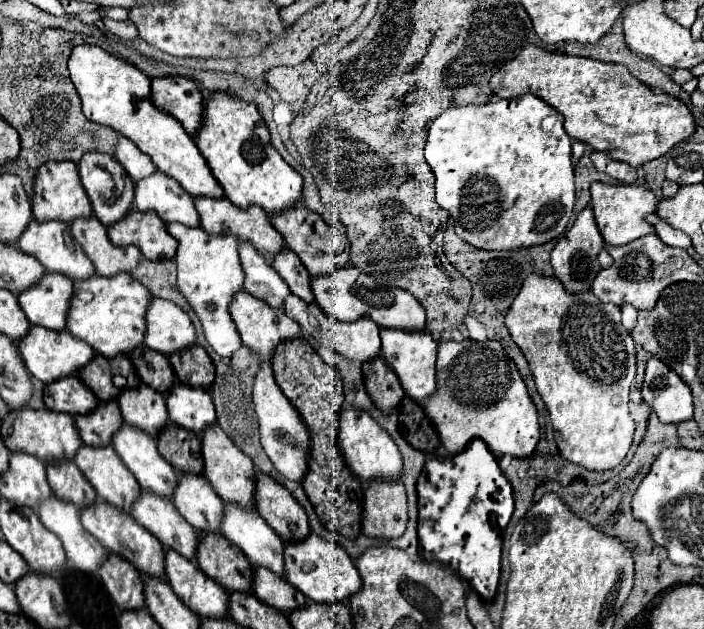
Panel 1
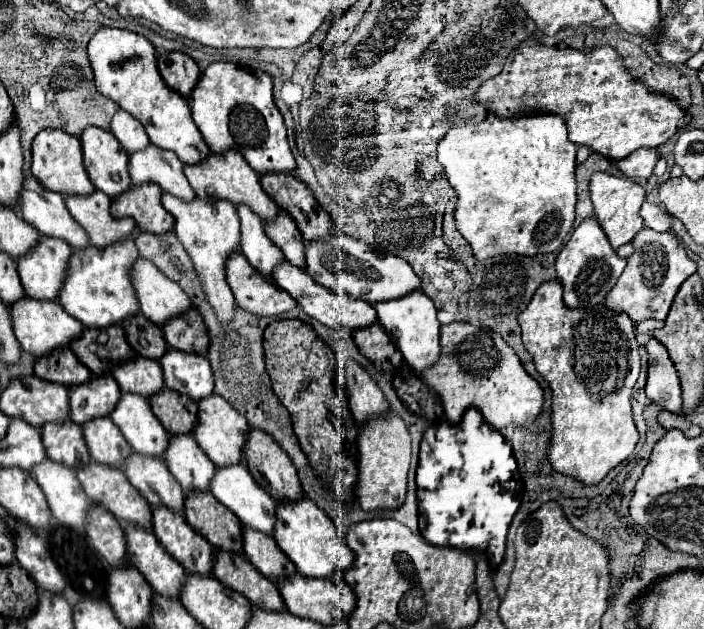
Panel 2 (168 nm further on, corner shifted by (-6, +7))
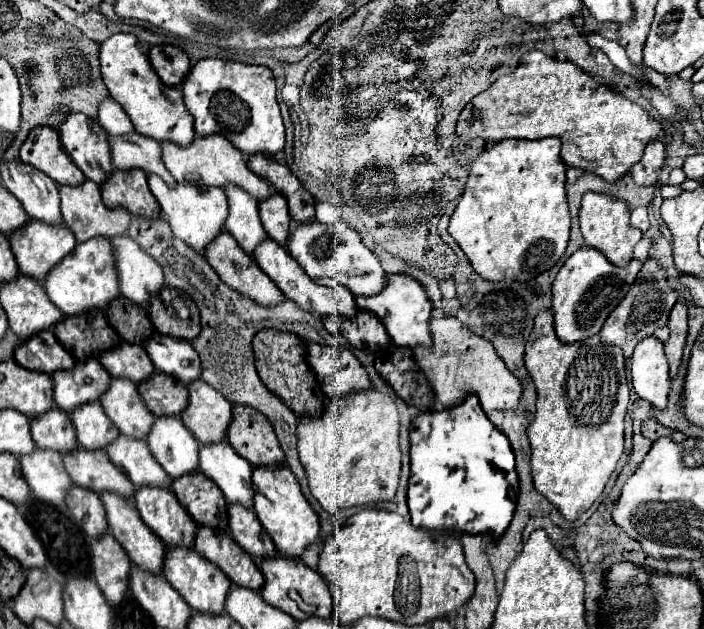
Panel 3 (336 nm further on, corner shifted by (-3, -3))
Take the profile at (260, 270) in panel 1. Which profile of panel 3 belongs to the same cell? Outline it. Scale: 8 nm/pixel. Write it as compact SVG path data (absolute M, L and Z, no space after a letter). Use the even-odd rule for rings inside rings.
M225 188L229 200L227 232L237 240L245 254L253 256L257 246L267 240L267 232L259 220L259 204L251 200L241 188Z

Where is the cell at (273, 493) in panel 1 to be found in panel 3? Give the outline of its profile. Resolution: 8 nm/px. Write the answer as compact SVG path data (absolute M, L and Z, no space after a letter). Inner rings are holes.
M235 406L235 420L231 422L227 440L233 450L253 468L285 464L285 456L279 448L275 432L271 430L271 424L265 416L253 412L251 408Z

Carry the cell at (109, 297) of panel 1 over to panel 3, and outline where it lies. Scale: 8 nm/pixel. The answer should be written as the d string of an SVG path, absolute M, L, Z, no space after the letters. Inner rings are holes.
M91 238L73 248L61 264L45 278L45 292L65 316L81 316L91 310L105 310L119 296L119 280L115 268L115 252L107 238Z

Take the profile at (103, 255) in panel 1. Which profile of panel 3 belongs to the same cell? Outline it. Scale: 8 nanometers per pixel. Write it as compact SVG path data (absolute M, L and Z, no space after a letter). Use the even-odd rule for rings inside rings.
M85 180L81 186L59 186L59 196L61 196L61 214L67 224L67 228L75 234L77 242L87 242L89 238L103 236L103 238L113 238L121 236L129 230L131 224L131 214L127 210L109 210L105 208L101 200L101 190L97 184L91 184L91 180Z

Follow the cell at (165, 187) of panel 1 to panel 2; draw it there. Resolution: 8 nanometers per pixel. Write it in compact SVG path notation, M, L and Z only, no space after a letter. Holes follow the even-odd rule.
M146 146L146 150L138 150L128 156L128 170L130 178L134 184L142 182L156 182L162 190L184 198L192 200L194 190L188 184L184 172L182 172L182 162L172 150L162 150L158 146Z

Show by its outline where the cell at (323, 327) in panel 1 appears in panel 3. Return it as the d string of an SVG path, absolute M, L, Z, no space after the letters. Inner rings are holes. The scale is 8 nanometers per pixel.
M265 240L257 250L255 250L255 262L259 264L259 268L271 276L271 280L277 284L277 288L285 294L285 298L293 300L299 308L303 308L305 312L317 316L319 320L331 316L331 314L339 314L345 318L353 318L359 310L355 304L355 298L351 296L351 292L347 292L347 288L327 288L327 286L319 286L315 284L301 268L299 264L293 260L293 256L287 252L287 248L279 248L279 244L273 244L273 240Z

